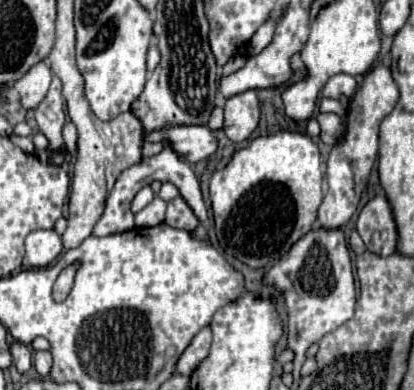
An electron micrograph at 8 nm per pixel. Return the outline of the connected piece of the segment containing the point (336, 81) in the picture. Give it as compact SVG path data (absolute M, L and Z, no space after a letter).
M336 74L336 76L332 76L326 82L322 94L328 96L328 98L336 98L336 100L352 100L356 88L358 88L358 84L356 84L354 76L350 76L350 74Z

